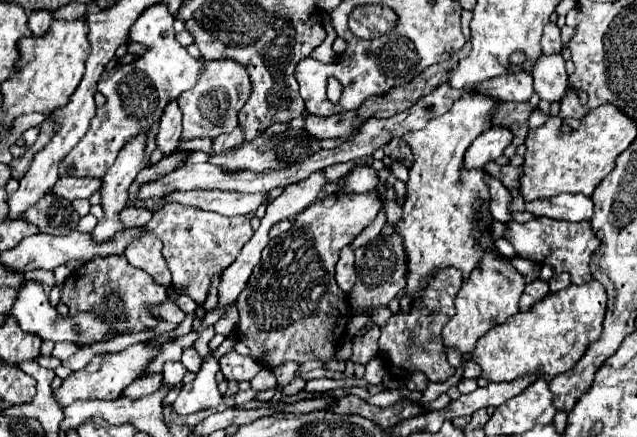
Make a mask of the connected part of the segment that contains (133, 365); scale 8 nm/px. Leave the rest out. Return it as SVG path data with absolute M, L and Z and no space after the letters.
M138 343L138 345L130 345L120 353L98 355L92 359L92 363L86 369L70 373L64 379L64 383L52 391L52 397L60 407L68 407L76 399L118 399L120 393L146 369L150 359L158 355L158 351L160 347L148 347L146 343Z

